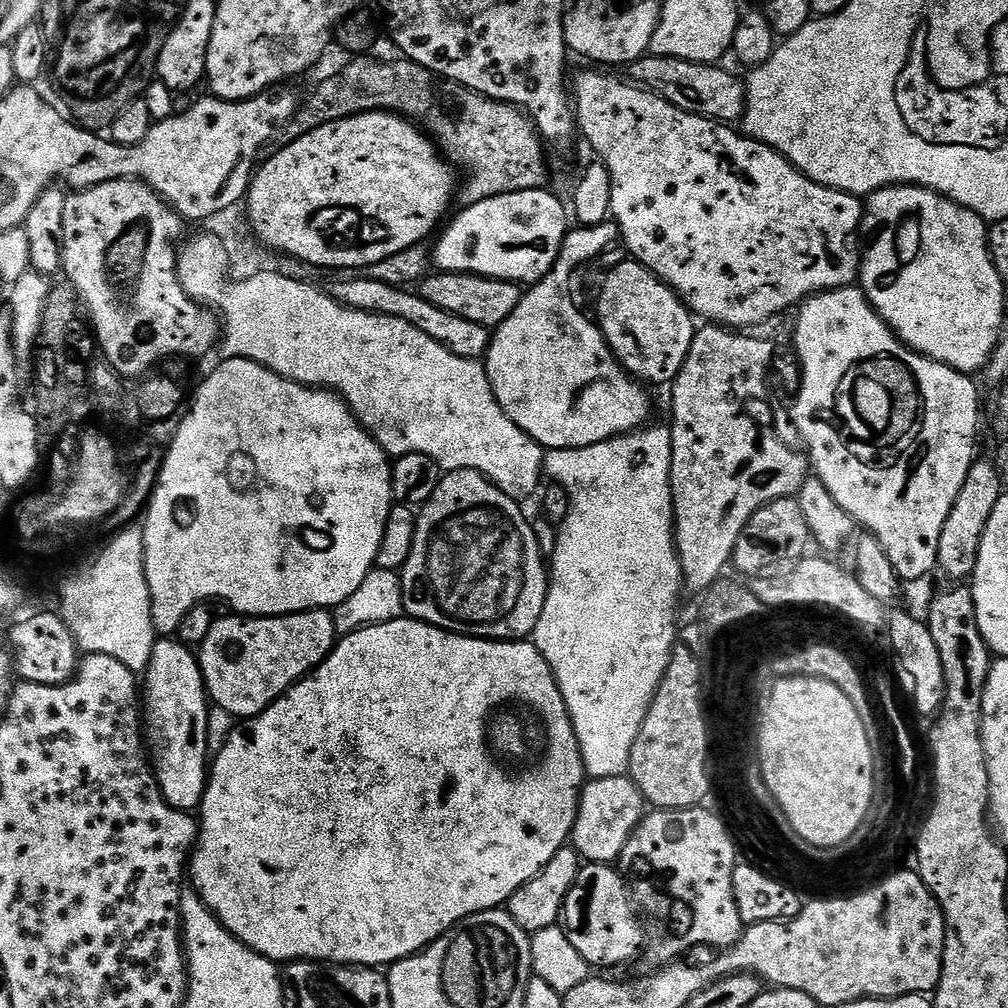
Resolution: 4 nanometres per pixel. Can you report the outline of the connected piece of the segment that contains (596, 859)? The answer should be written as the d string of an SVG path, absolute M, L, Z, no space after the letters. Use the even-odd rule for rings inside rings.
M631 776L589 779L580 792L580 805L570 837L571 847L589 864L615 865L626 842L646 815L646 801Z

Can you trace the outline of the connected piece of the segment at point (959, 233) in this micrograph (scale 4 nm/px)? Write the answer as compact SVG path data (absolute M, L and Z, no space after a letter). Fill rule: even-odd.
M897 184L891 188L880 188L867 197L864 204L864 222L862 225L862 236L866 241L866 247L862 252L860 262L860 274L858 277L859 287L863 288L868 303L872 308L888 323L888 327L896 333L896 339L917 352L920 356L928 356L932 360L942 362L954 370L965 374L976 374L979 368L987 369L995 352L997 344L1000 342L1000 330L1005 327L1004 320L1004 292L1006 285L998 274L998 270L992 261L992 252L988 249L989 225L976 212L971 212L968 208L960 204L947 200L939 192L932 192L929 188L922 188L915 184Z

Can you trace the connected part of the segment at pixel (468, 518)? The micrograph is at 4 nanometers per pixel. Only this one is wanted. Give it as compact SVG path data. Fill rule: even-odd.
M458 470L444 472L438 482L438 490L419 509L416 518L416 533L414 534L414 550L410 550L410 558L402 569L404 581L404 610L413 620L422 620L425 624L433 624L436 628L444 628L448 632L459 632L461 636L478 636L486 640L519 640L531 637L536 629L538 618L542 618L544 603L548 597L550 572L546 567L545 557L538 546L538 538L533 521L524 517L519 503L511 500L498 486L488 481L488 477L474 470Z

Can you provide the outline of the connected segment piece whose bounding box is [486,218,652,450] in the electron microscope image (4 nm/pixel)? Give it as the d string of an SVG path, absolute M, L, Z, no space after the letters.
M611 218L592 227L573 227L564 236L560 256L552 270L541 280L535 281L529 292L527 289L521 295L514 314L510 314L510 318L506 318L506 322L492 332L486 367L494 394L506 415L545 450L594 446L614 436L635 432L649 423L648 415L652 412L649 389L641 381L632 379L617 362L606 338L600 333L599 323L592 318L587 320L572 297L572 275L587 260L594 259L607 244L619 240L620 228Z

